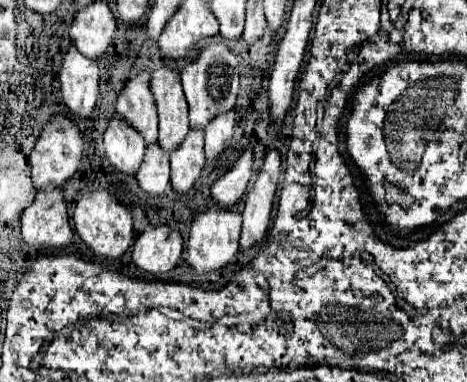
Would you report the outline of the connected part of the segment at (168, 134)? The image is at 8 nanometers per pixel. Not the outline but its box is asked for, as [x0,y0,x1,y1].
[151,66,189,152]

